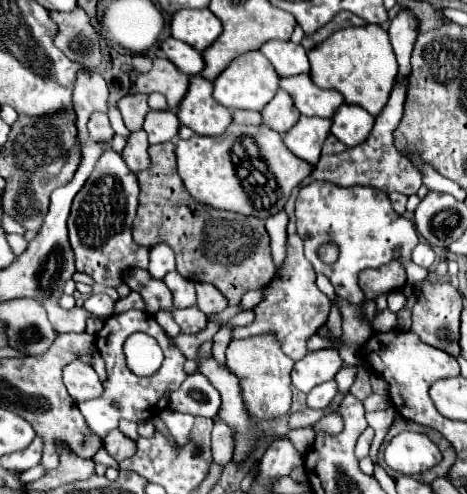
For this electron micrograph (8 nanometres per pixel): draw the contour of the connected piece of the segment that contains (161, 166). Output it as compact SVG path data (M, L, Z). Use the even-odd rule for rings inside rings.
M171 141L151 145L149 153L151 169L137 173L141 195L133 223L133 239L143 247L151 247L159 241L171 245L177 255L177 271L191 281L215 285L229 299L229 305L239 305L249 289L267 287L277 267L271 259L265 221L195 201L191 193L185 191L177 173L175 145Z

